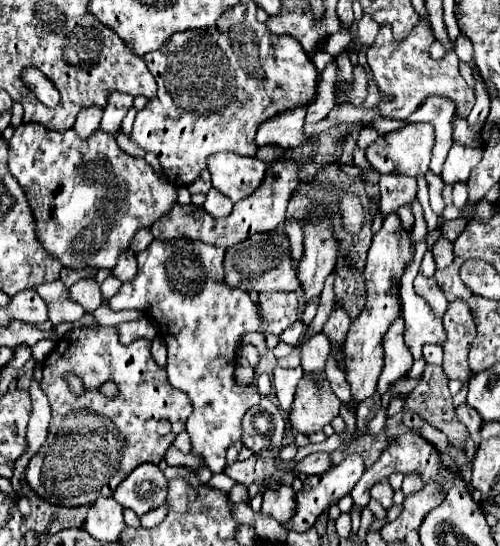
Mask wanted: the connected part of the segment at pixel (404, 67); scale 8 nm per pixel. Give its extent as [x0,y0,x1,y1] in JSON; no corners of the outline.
[368,17,474,121]

